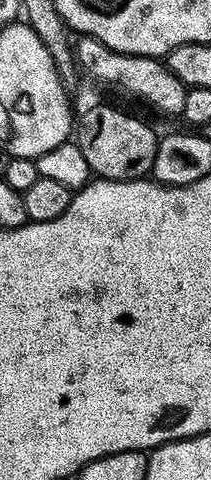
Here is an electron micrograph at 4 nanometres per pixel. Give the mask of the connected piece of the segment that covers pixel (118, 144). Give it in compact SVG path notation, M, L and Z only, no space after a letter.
M91 104L90 109L81 113L76 121L76 140L80 151L84 151L84 159L88 159L91 174L104 181L137 181L145 178L151 172L156 159L159 134L154 134L154 129L148 122L141 121L114 105L98 104Z

